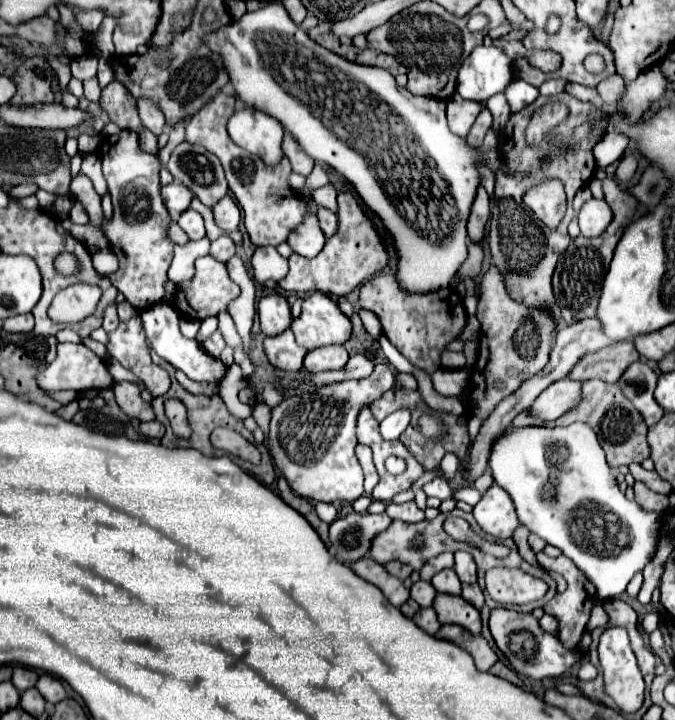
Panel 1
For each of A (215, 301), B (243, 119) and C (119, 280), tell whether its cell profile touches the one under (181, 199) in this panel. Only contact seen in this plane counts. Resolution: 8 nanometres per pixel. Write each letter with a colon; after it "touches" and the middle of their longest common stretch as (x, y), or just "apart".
A: apart
B: apart
C: touches (165, 204)

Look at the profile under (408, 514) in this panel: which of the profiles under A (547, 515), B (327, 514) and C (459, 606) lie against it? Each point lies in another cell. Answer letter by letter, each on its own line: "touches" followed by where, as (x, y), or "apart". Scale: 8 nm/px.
A: apart
B: apart
C: apart

